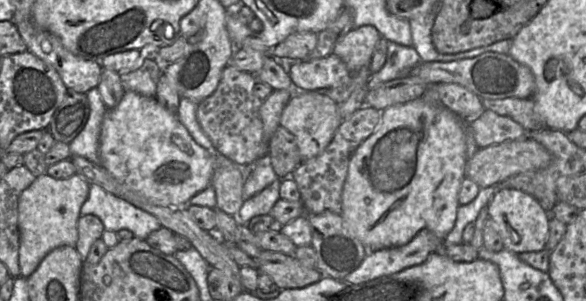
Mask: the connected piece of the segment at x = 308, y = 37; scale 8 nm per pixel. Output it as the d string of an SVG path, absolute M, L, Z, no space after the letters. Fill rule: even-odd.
M310 31L292 33L272 49L272 55L285 65L302 61L316 47L317 36Z

